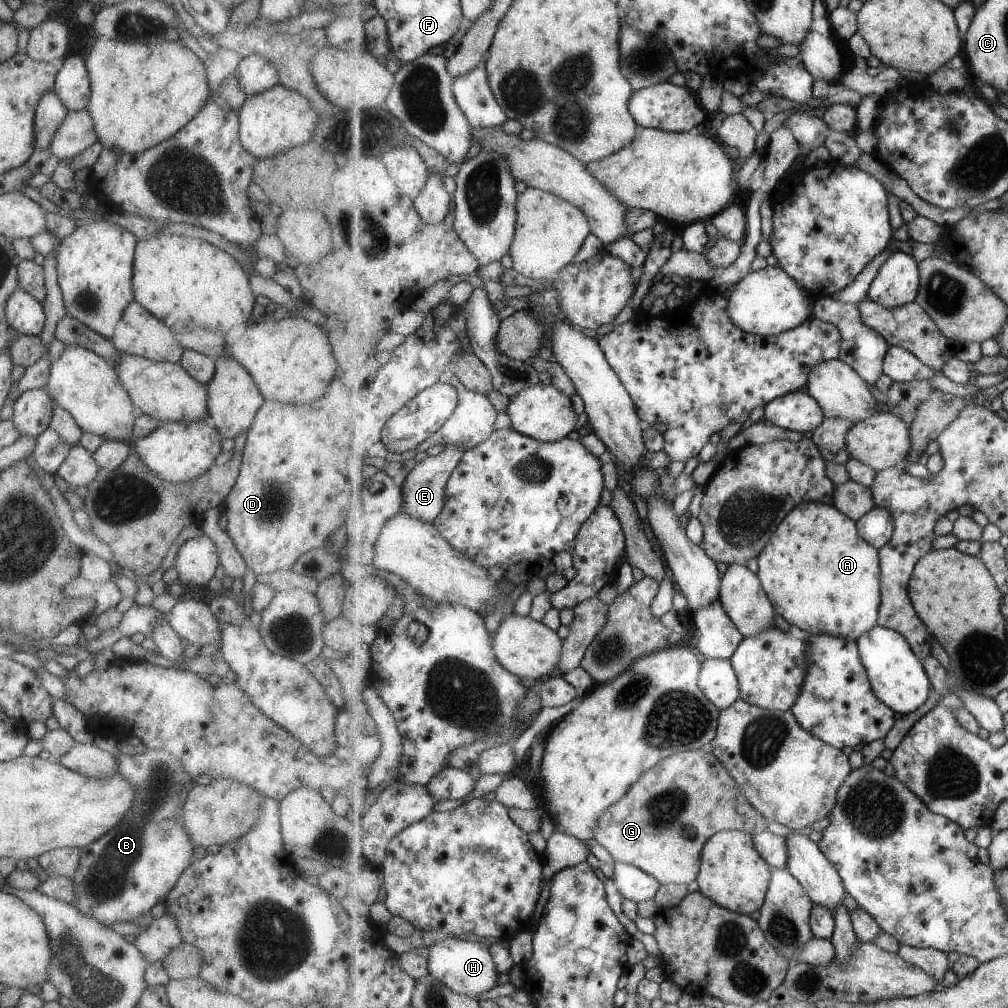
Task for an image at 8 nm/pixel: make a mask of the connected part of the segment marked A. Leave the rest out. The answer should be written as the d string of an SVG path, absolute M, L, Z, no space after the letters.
M806 502L792 510L757 562L757 573L776 613L793 626L811 635L835 635L857 642L878 625L882 608L880 549L863 539L854 519L834 504Z

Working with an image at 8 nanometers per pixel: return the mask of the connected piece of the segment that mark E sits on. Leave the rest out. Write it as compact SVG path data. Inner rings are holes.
M446 446L438 455L427 457L417 464L404 478L402 511L423 522L434 523L446 506L446 486L457 465L462 461L464 452L462 446Z

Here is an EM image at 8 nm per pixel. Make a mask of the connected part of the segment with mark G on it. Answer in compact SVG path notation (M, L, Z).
M695 749L667 757L655 770L631 788L631 794L617 805L610 806L600 817L594 842L603 846L615 861L638 866L652 874L661 884L691 884L702 869L702 852L707 841L721 831L745 831L756 835L767 831L768 820L750 803L743 789L727 767L713 754Z

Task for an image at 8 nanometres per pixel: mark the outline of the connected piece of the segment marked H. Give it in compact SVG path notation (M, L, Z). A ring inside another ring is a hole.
M440 936L435 944L428 947L430 950L428 965L430 973L436 979L444 982L457 994L469 995L477 998L483 992L489 992L499 982L500 970L496 965L494 954L484 942L459 940L457 937Z

